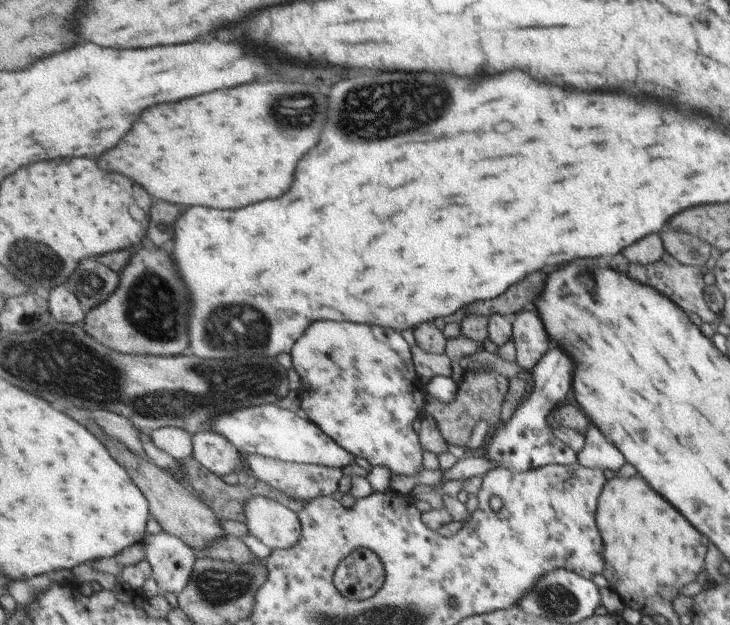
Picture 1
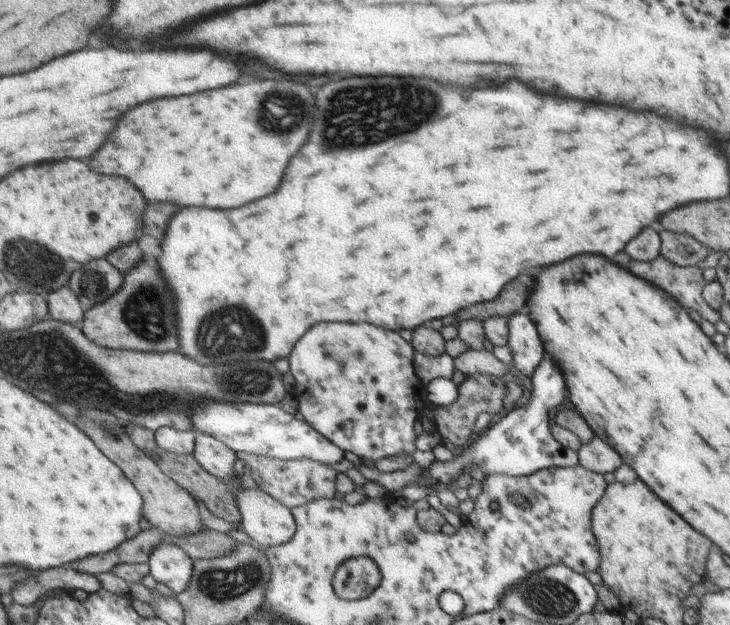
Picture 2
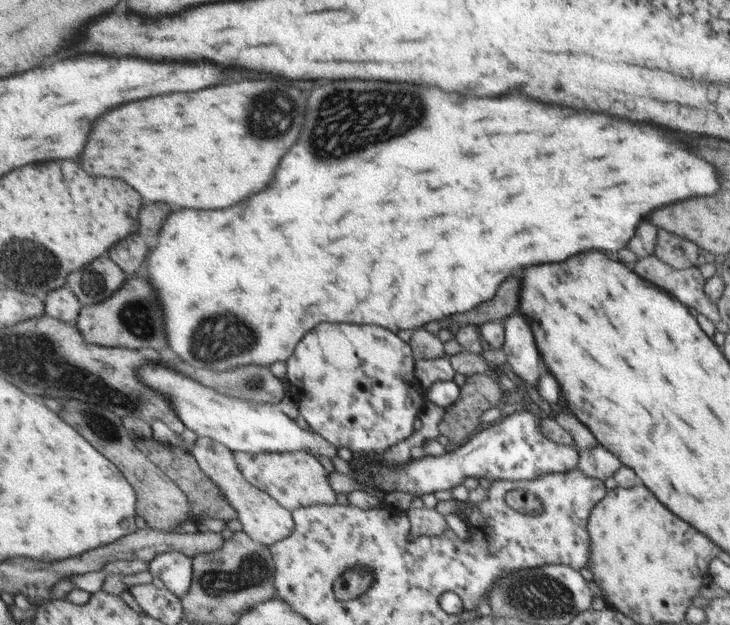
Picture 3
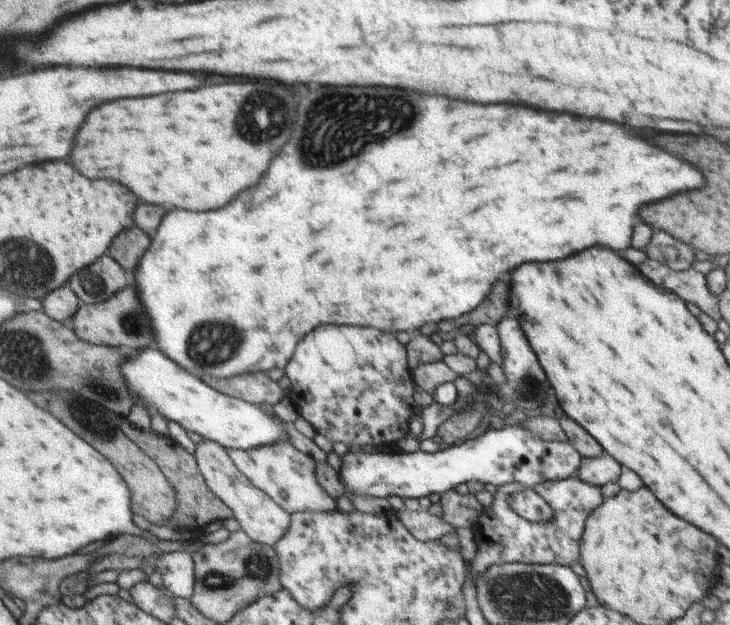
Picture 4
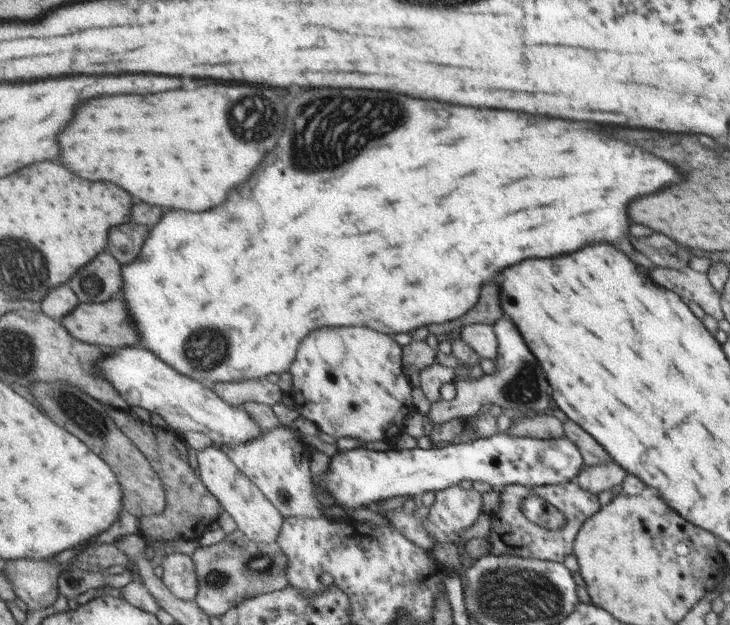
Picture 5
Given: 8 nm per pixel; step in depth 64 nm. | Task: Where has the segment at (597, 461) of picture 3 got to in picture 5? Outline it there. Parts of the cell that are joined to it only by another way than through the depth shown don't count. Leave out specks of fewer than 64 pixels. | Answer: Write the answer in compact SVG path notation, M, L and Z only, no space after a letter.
M612 460L598 465L584 465L574 480L582 488L599 495L603 490L622 484L626 475L622 466Z

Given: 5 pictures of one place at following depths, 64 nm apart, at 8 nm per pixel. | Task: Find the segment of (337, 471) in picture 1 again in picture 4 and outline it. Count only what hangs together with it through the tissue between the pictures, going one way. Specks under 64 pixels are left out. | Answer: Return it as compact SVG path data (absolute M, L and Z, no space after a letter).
M289 441L255 450L230 449L229 451L240 471L244 472L244 475L248 476L248 479L257 488L272 496L291 515L298 512L332 512L337 510L337 500L332 498L332 494L322 486L322 482L318 482L318 462L314 460L314 456L298 450Z

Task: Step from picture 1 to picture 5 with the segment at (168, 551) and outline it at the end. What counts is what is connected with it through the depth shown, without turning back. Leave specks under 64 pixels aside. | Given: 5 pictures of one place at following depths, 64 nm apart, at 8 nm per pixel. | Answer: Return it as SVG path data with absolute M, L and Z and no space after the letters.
M178 552L164 558L162 566L165 569L163 580L174 595L186 601L196 600L200 586L194 557Z

